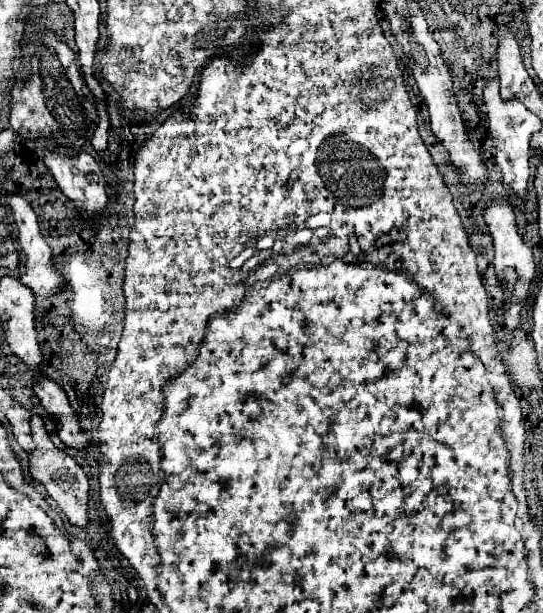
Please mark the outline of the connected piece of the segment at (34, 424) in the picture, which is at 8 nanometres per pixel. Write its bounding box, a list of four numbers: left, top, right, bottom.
[29,415,89,527]

